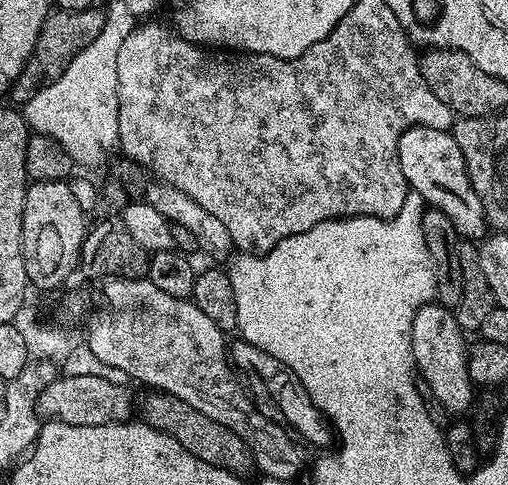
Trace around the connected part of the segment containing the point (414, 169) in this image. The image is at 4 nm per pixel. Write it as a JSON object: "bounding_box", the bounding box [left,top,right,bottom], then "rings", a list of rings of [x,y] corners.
{"bounding_box":[399,126,487,242],"rings":[[[427,126],[408,128],[399,138],[399,166],[406,185],[423,197],[430,209],[442,211],[454,224],[458,237],[477,242],[486,235],[487,221],[481,208],[479,194],[469,181],[463,150],[455,142],[452,131],[431,130]]]}

